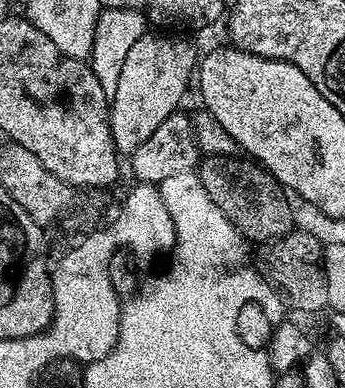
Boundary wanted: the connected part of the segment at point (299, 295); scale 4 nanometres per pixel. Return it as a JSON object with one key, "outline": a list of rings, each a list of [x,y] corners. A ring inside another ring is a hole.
{"outline":[[[292,229],[281,238],[266,242],[256,251],[255,262],[262,277],[283,295],[284,301],[297,310],[313,314],[328,307],[327,280],[322,269],[322,244],[307,232]]]}

